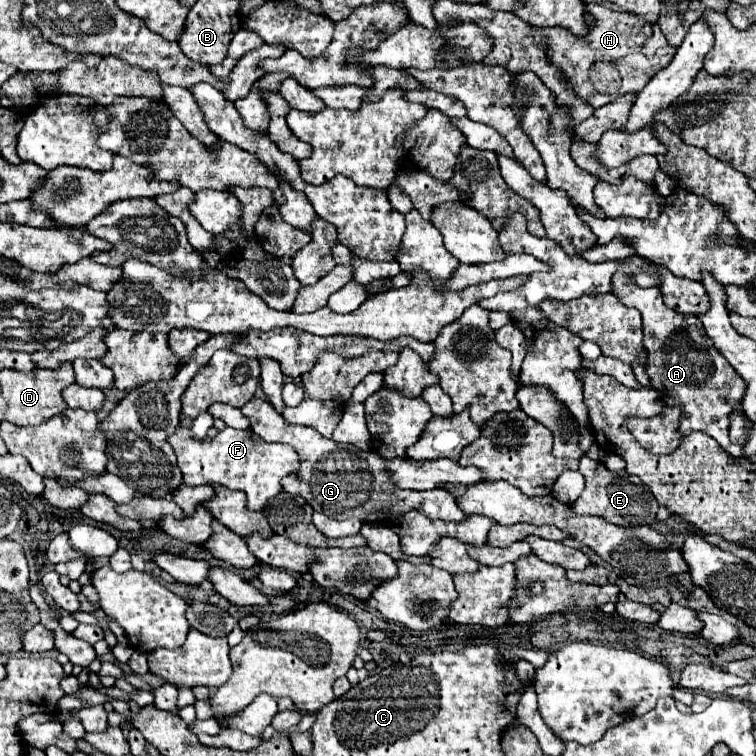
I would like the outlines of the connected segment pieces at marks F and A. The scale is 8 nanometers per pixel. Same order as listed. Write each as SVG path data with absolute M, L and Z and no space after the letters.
M200 413L196 419L180 417L178 429L168 437L168 443L174 447L174 453L178 457L178 467L182 471L184 483L190 487L222 485L226 489L244 491L248 497L248 509L262 511L264 505L282 491L280 481L298 471L298 453L290 445L266 443L250 429L226 427L214 439L210 439L206 437L210 425L210 413Z
M622 271L614 273L612 277L612 293L628 307L636 307L642 315L642 325L644 325L644 347L648 349L648 367L646 373L650 377L650 383L654 389L658 389L662 393L662 399L668 407L680 407L682 415L680 415L680 425L678 425L678 433L680 435L690 435L692 431L702 431L706 435L710 435L712 439L718 441L718 445L728 451L732 457L740 457L740 445L730 443L728 439L728 415L734 411L736 403L742 401L744 395L744 381L740 379L740 375L736 375L736 371L732 371L732 365L728 365L724 361L724 357L720 355L720 351L716 351L712 339L706 335L700 319L696 315L684 315L678 313L670 307L664 305L662 301L662 293L656 287L640 287L634 283L632 275L626 275Z

